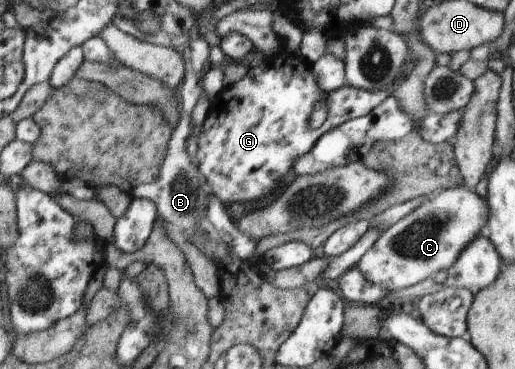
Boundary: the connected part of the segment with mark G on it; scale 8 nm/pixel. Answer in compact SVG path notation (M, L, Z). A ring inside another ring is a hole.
M285 50L273 53L263 65L250 68L248 74L230 87L225 87L213 102L211 102L209 115L199 139L199 153L195 160L199 170L203 173L213 193L223 201L225 208L233 203L247 203L257 201L261 197L271 195L279 181L295 167L297 157L303 157L315 148L319 139L330 130L340 127L356 118L370 115L385 99L393 95L394 88L388 90L367 91L344 86L337 91L323 91L315 77L314 65L303 59L301 53L290 53ZM325 103L329 107L327 121L315 129L311 125L311 115L315 107Z

